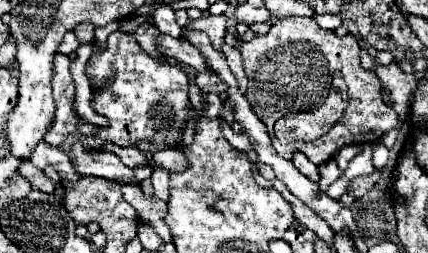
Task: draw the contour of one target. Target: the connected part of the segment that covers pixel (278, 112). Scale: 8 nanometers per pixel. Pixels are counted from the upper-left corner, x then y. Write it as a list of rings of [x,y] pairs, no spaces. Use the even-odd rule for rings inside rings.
[[[284,16],[278,18],[276,24],[266,34],[254,36],[250,42],[242,42],[232,34],[226,34],[226,42],[236,46],[242,52],[244,58],[244,70],[248,76],[248,92],[246,98],[256,112],[256,116],[264,122],[272,145],[282,158],[292,158],[296,150],[304,152],[314,164],[322,164],[330,160],[342,146],[348,144],[374,144],[380,140],[388,130],[396,128],[400,124],[398,114],[392,106],[384,104],[380,94],[380,78],[376,72],[366,70],[360,62],[360,46],[354,42],[352,34],[346,34],[338,38],[332,30],[320,28],[312,18],[304,16]],[[306,62],[334,62],[334,68],[340,72],[348,86],[348,108],[344,110],[344,116],[324,138],[318,138],[316,142],[290,142],[282,144],[274,136],[274,122],[280,116],[286,116],[294,110],[292,102],[292,88],[294,80],[298,80],[298,68],[306,68]],[[360,104],[360,106],[358,106]]]

